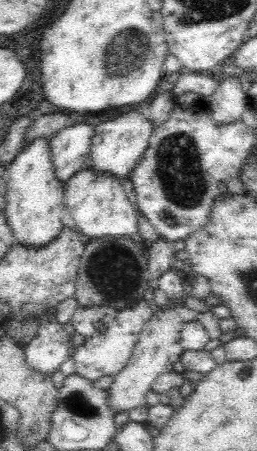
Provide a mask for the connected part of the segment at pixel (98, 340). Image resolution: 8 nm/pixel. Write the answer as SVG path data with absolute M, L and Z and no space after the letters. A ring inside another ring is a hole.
M145 298L138 299L124 309L113 309L108 305L79 306L70 321L75 331L84 337L82 343L73 345L72 348L71 356L76 372L93 382L103 375L116 376L130 361L139 335L152 315L151 304ZM96 323L102 323L104 329L96 327Z

